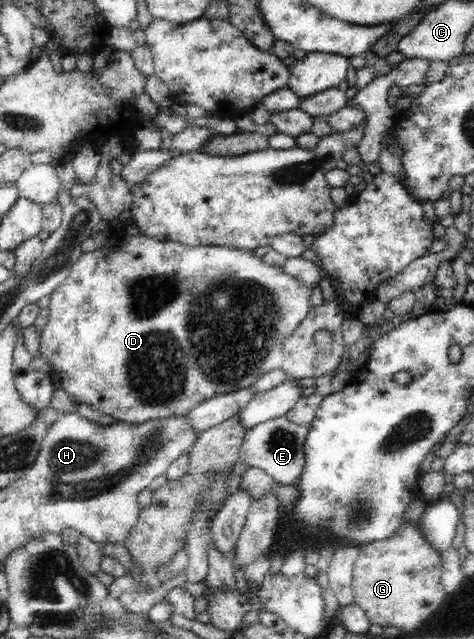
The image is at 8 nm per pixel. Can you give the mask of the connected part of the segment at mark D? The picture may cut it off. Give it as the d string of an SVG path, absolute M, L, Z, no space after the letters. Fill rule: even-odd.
M117 233L101 249L83 252L72 265L67 279L50 295L50 316L43 325L40 337L40 355L51 369L57 389L72 395L76 405L86 404L112 416L118 422L141 424L142 422L184 416L206 399L218 394L232 393L252 386L262 375L283 367L283 343L286 337L300 325L311 311L312 287L297 281L283 267L273 267L256 257L253 251L198 245L189 247L176 241L158 240L146 235Z

